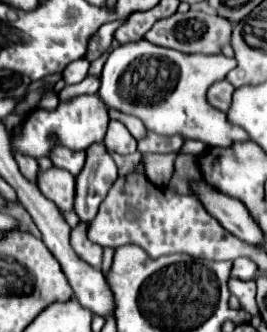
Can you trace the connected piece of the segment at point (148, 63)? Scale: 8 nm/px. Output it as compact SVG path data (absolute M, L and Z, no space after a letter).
M138 39L110 51L100 75L98 95L110 109L142 119L146 129L156 135L180 135L182 139L196 139L212 147L228 147L234 141L250 141L250 137L242 127L230 123L226 113L208 103L206 91L212 83L226 79L234 67L236 59L222 53L188 55Z

